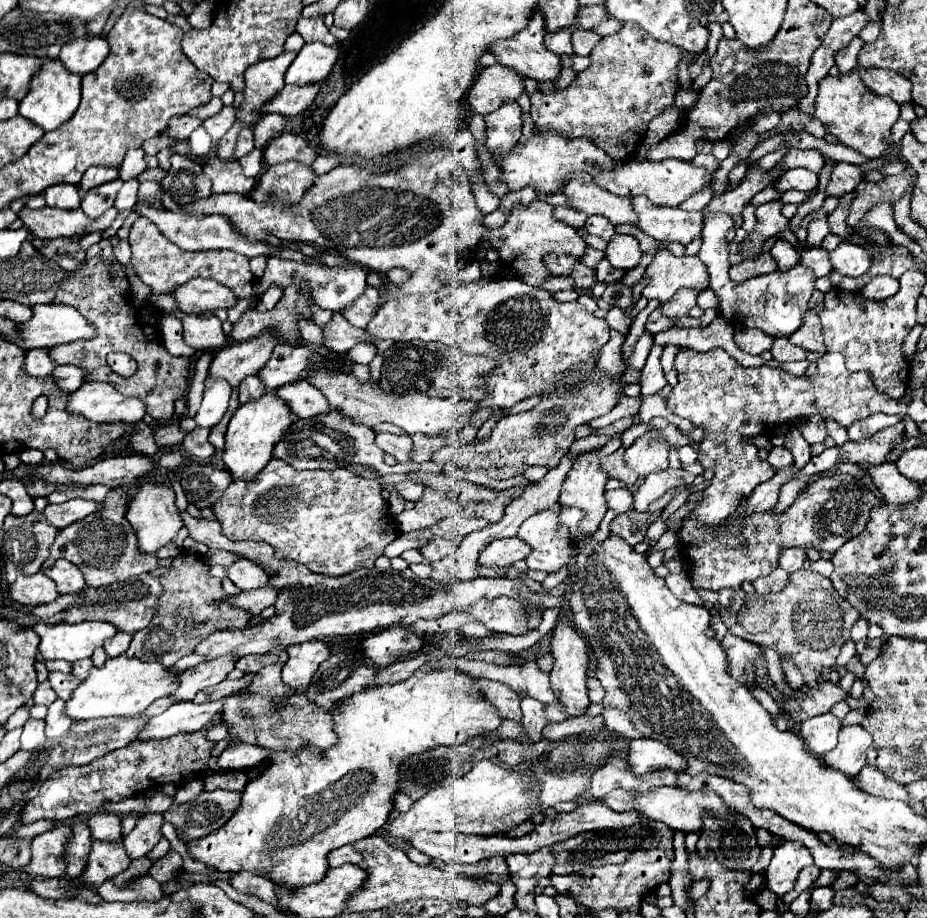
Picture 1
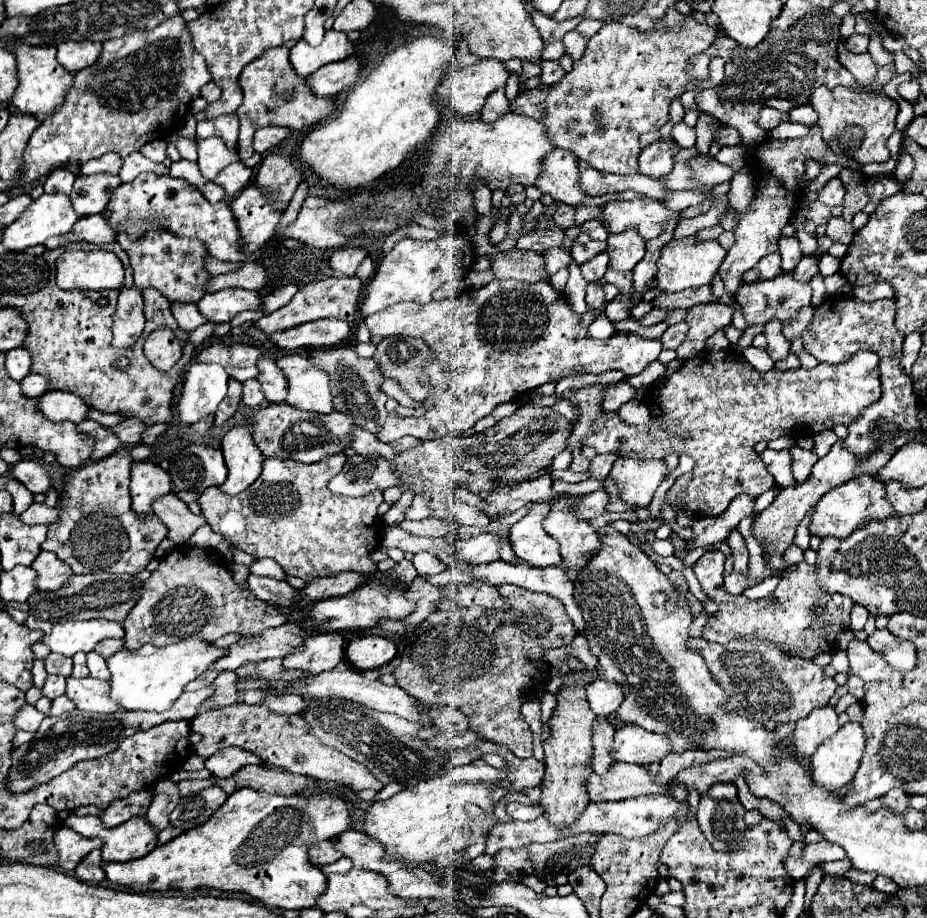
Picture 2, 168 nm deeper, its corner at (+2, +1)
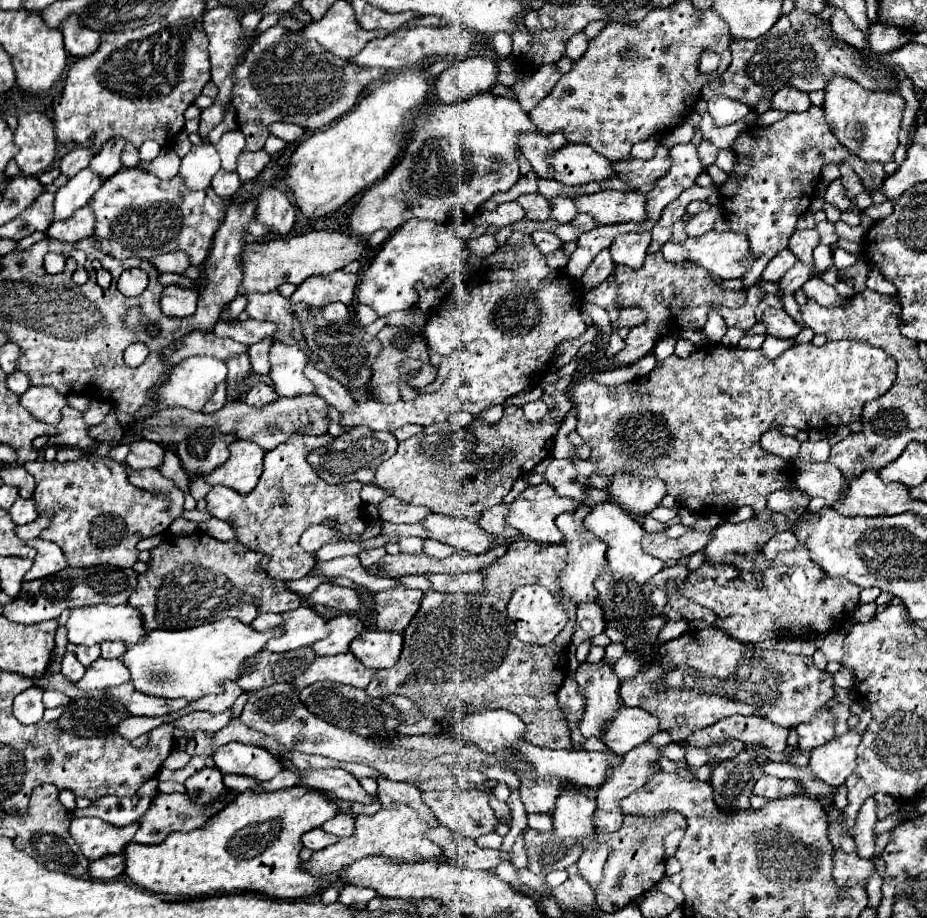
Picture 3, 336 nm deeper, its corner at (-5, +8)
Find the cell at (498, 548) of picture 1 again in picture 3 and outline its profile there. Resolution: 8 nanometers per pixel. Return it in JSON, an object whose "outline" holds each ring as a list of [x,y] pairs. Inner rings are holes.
{"outline":[[[430,514],[420,524],[430,532],[432,540],[450,544],[452,548],[464,550],[464,552],[470,552],[470,554],[484,554],[490,548],[498,546],[494,536],[490,536],[478,524],[468,522],[466,518]]]}

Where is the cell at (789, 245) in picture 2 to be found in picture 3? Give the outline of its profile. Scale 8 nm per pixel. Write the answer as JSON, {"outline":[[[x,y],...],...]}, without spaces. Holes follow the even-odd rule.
{"outline":[[[796,230],[790,238],[788,248],[792,250],[792,254],[804,262],[804,264],[812,264],[812,250],[818,244],[818,232],[816,230]]]}

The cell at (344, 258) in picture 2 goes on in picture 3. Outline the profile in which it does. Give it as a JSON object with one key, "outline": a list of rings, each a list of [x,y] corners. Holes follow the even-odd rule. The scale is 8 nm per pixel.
{"outline":[[[474,94],[472,98],[460,100],[456,104],[436,104],[426,106],[416,120],[414,138],[406,148],[402,162],[376,186],[364,192],[360,204],[348,220],[348,230],[360,242],[366,242],[376,230],[396,230],[410,218],[448,222],[456,216],[474,216],[476,210],[496,192],[506,192],[520,178],[520,148],[518,138],[528,132],[538,132],[528,114],[512,98],[494,94]]]}

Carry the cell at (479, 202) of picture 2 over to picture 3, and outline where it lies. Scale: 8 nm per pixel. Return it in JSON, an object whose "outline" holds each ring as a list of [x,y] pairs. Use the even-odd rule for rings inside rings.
{"outline":[[[504,202],[494,212],[482,212],[480,216],[474,216],[474,224],[484,224],[488,228],[502,228],[506,224],[518,222],[524,218],[524,210],[518,206],[518,202]]]}

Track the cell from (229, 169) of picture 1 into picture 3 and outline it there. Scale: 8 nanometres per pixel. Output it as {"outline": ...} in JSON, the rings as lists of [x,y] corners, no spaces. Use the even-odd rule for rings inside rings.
{"outline":[[[260,150],[260,152],[242,152],[238,156],[236,172],[238,172],[242,182],[248,182],[248,180],[256,178],[268,162],[270,162],[270,156],[264,150]]]}

